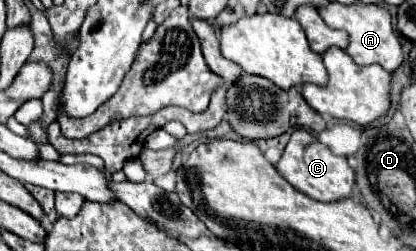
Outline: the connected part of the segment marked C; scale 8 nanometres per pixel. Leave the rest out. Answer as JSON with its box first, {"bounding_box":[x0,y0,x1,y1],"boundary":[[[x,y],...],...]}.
{"bounding_box":[277,130,355,202],"boundary":[[[295,130],[291,134],[291,138],[283,150],[283,156],[277,162],[277,172],[291,186],[295,186],[295,190],[299,190],[319,202],[335,202],[341,198],[349,198],[353,184],[355,184],[355,172],[347,164],[347,158],[333,154],[325,144],[321,144],[307,130]]]}

